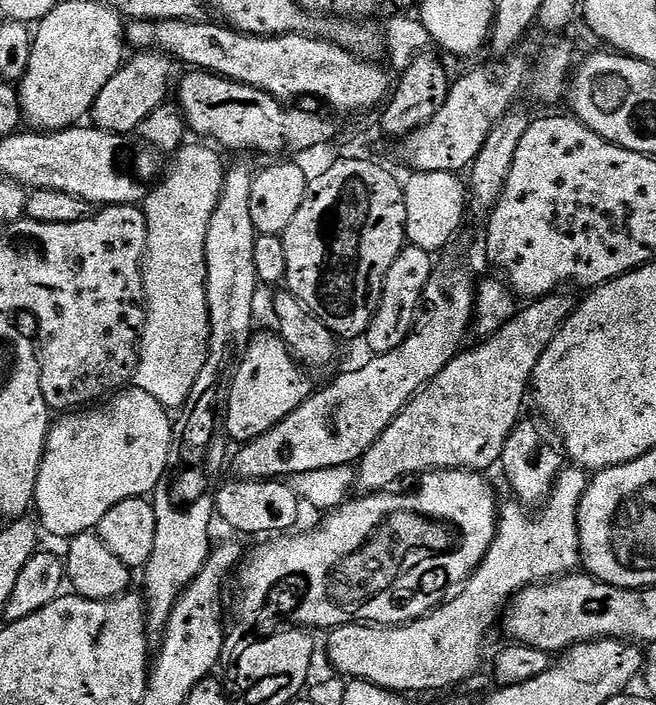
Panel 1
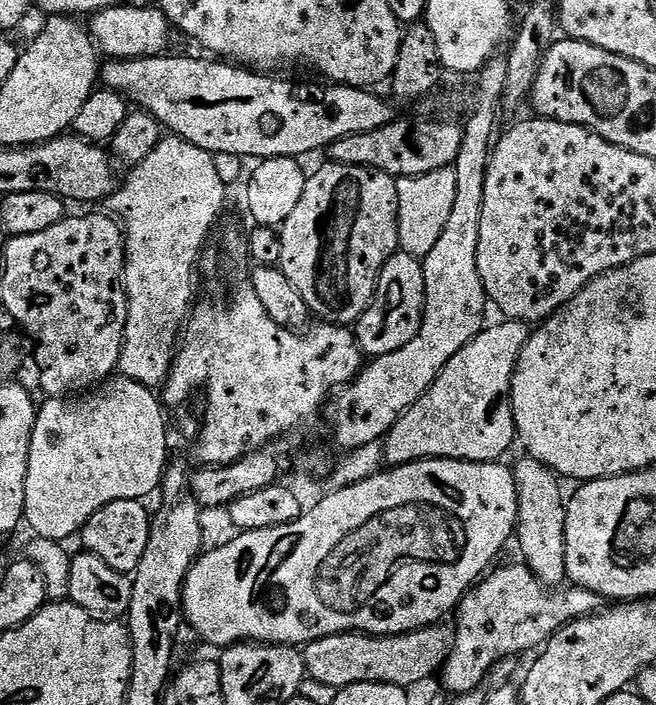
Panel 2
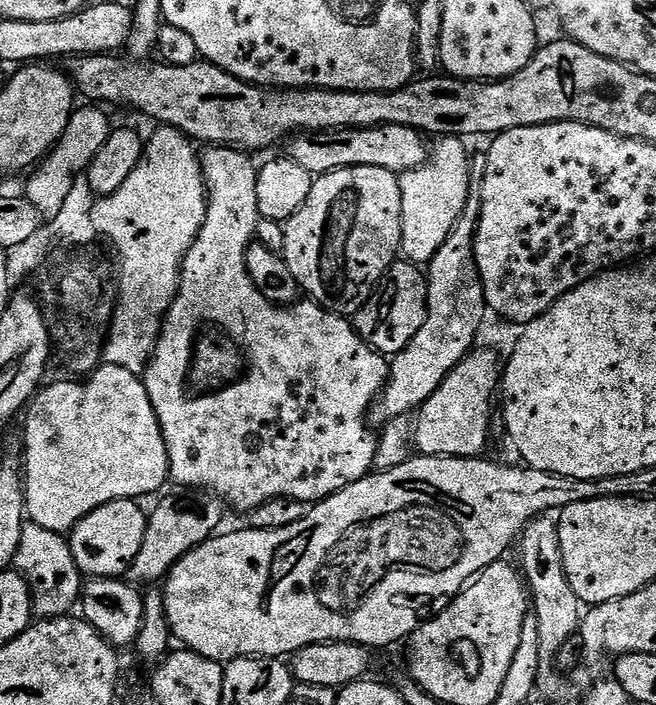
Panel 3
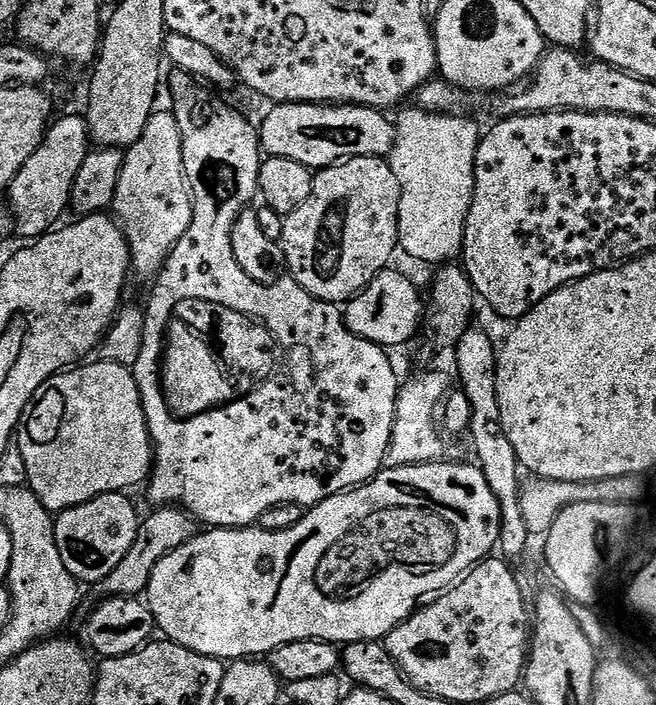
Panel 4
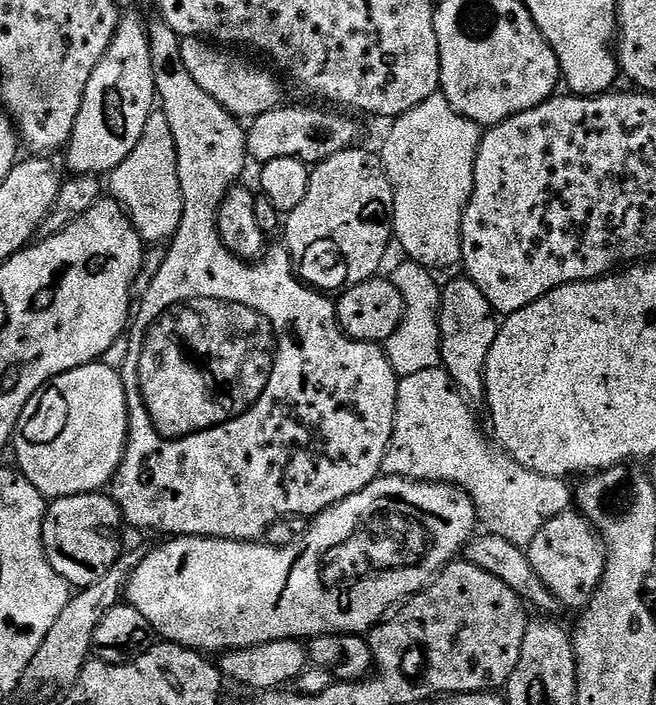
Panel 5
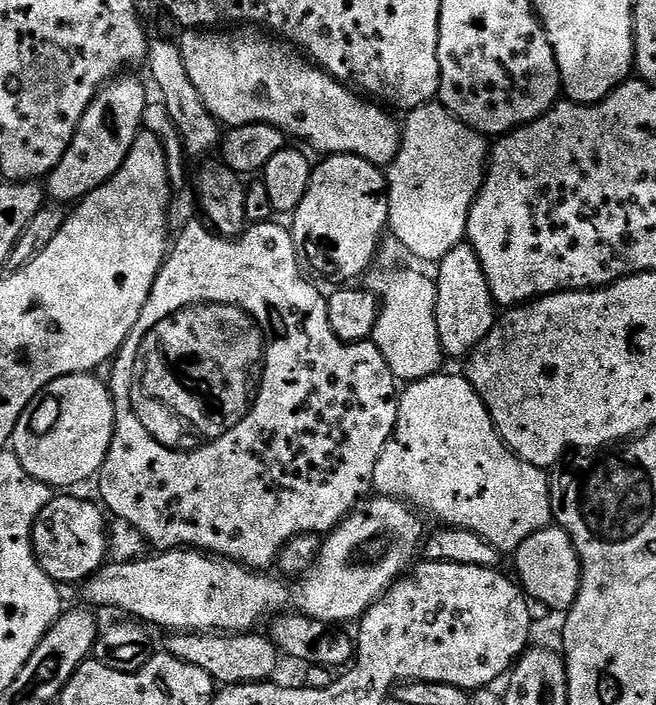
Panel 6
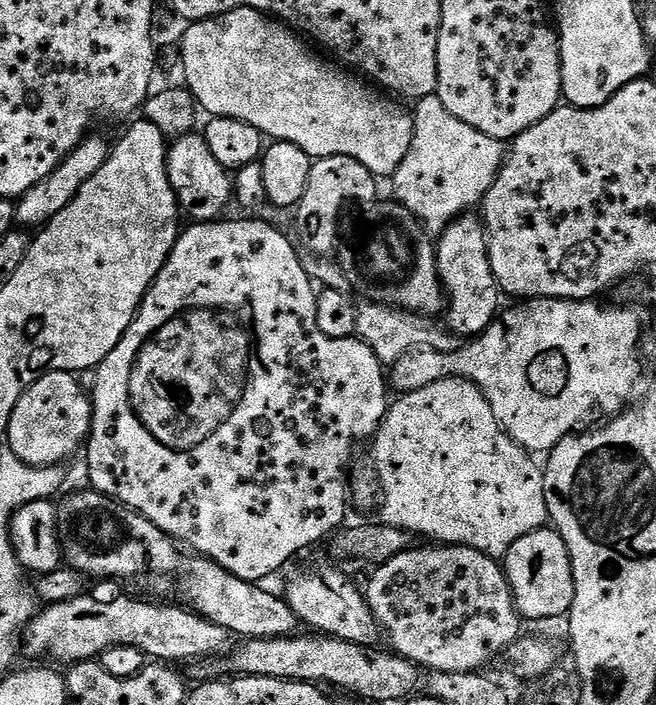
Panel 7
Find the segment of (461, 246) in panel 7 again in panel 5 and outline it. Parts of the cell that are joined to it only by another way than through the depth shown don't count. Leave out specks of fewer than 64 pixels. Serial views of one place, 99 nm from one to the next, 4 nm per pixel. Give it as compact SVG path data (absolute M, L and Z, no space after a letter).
M461 278L443 285L440 293L440 362L444 371L469 401L484 400L486 358L490 358L490 346L494 346L494 338L499 329L497 313L493 312L490 302L486 302L486 294L482 294L482 290L478 290L472 280Z

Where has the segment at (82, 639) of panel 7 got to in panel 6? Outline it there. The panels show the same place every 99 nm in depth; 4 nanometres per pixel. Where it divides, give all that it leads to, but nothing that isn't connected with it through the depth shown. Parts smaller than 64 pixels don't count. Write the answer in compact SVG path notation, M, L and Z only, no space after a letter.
M172 632L166 650L190 666L198 666L210 674L210 678L220 686L233 684L259 684L273 679L276 663L282 660L281 653L272 645L267 635L256 636L250 632Z

